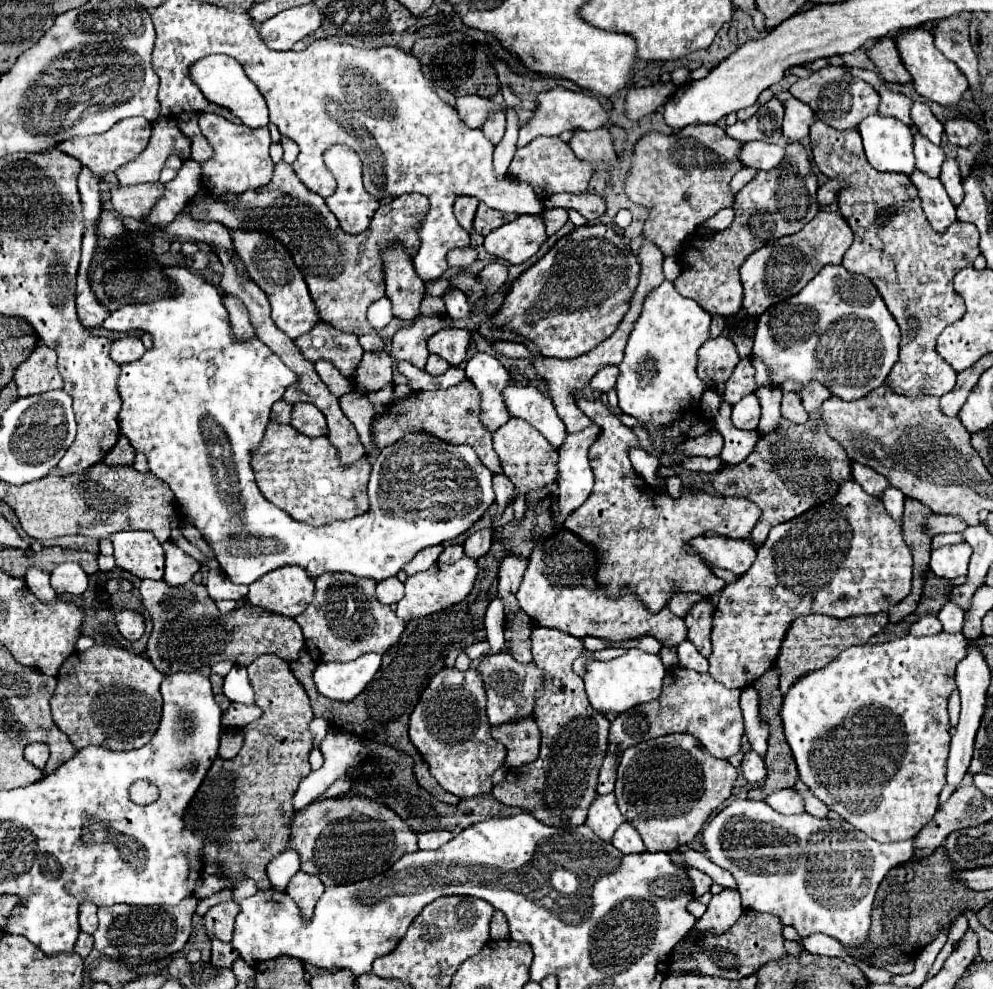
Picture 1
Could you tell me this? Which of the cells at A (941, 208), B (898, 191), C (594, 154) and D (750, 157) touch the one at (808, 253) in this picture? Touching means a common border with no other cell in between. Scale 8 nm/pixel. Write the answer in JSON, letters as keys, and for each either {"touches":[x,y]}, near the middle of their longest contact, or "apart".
{"A":"apart","B":{"touches":[851,231]},"C":"apart","D":"apart"}

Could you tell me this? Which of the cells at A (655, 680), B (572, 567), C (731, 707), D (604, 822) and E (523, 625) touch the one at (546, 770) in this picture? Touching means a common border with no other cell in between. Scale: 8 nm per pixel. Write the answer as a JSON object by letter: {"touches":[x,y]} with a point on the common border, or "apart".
{"A":{"touches":[591,704]},"B":{"touches":[559,631]},"C":{"touches":[603,758]},"D":{"touches":[588,808]},"E":{"touches":[530,643]}}

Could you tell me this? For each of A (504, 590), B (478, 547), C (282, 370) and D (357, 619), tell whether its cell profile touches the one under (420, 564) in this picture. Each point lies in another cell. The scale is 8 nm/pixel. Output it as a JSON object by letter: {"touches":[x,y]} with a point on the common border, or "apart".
{"A":"apart","B":"apart","C":{"touches":[418,551]},"D":"apart"}

